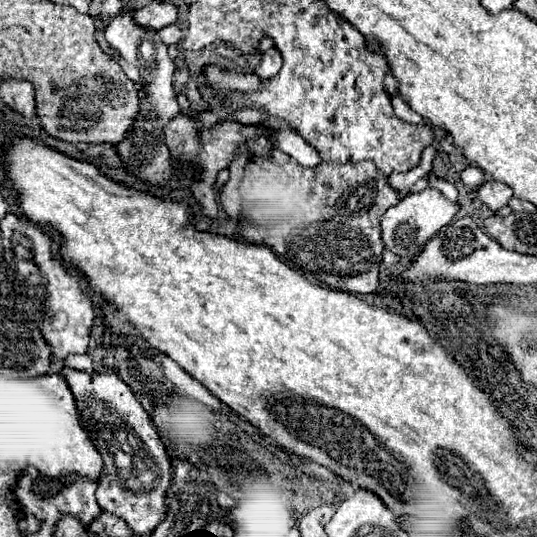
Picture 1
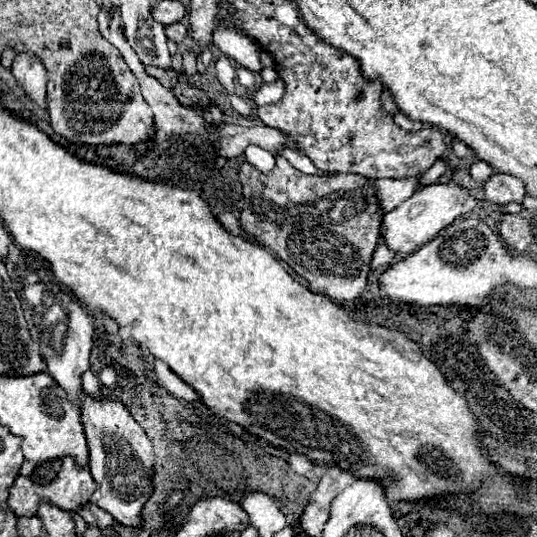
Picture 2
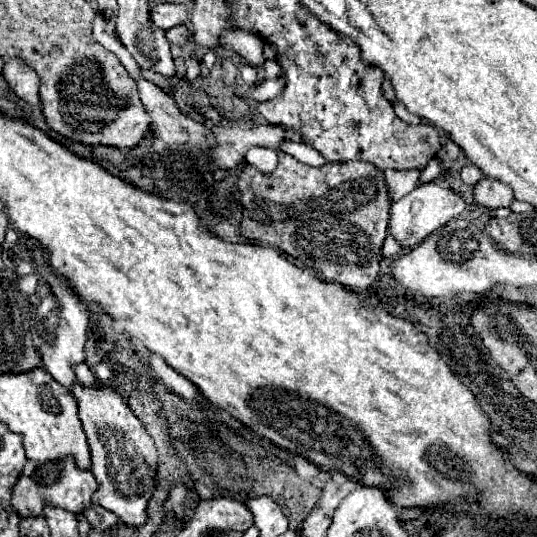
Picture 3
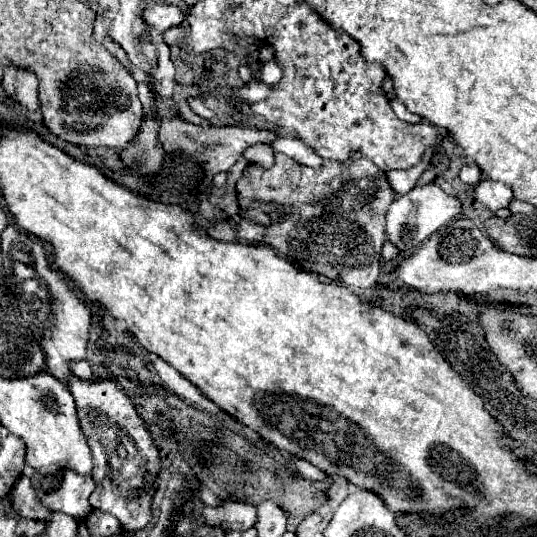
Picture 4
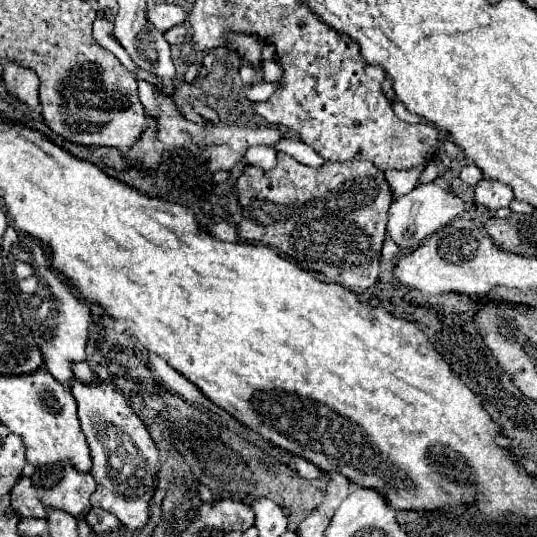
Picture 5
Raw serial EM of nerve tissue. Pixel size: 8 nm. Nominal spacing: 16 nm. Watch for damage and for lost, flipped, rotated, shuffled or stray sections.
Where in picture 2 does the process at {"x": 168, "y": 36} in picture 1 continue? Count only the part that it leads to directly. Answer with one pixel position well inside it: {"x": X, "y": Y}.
{"x": 176, "y": 33}

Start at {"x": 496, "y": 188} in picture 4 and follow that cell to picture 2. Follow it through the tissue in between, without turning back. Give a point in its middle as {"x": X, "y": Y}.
{"x": 502, "y": 188}

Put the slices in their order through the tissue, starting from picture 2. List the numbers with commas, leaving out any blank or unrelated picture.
2, 3, 5, 4, 1

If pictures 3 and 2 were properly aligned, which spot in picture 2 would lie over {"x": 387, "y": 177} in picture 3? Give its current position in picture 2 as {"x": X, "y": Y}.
{"x": 380, "y": 187}

